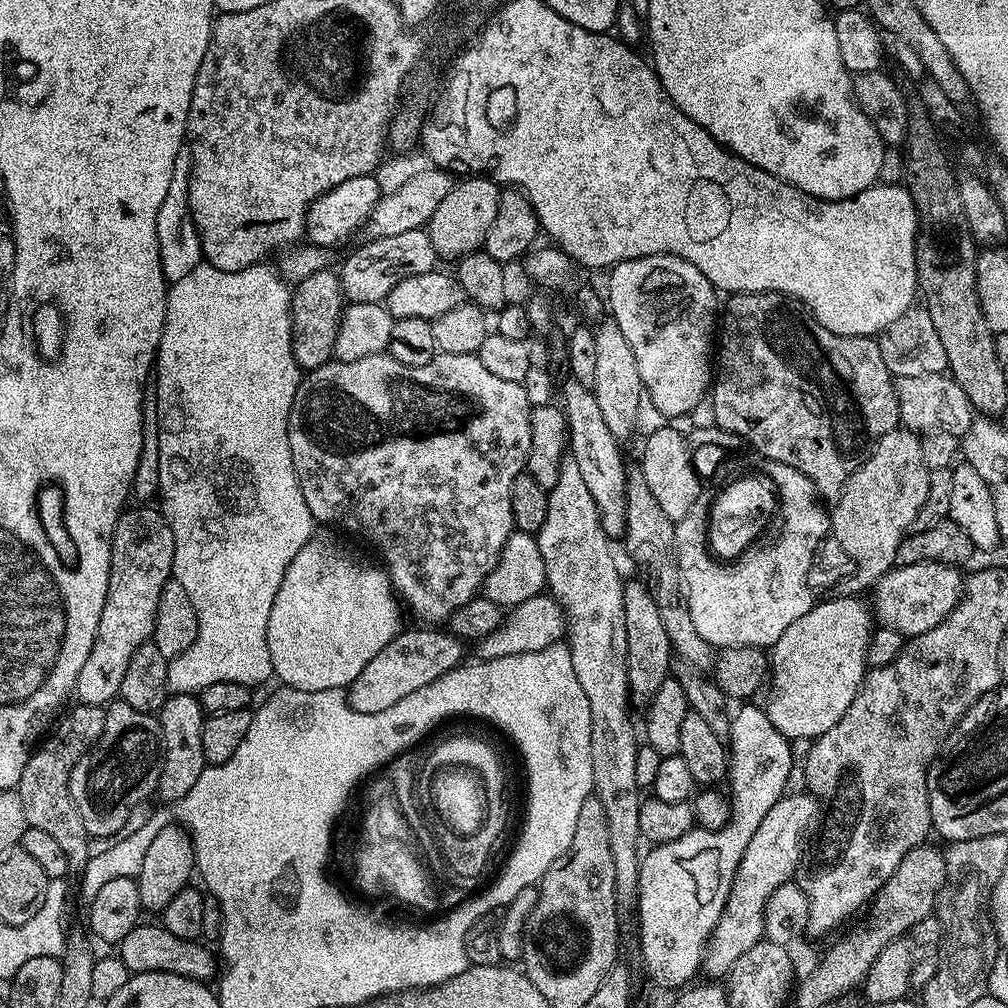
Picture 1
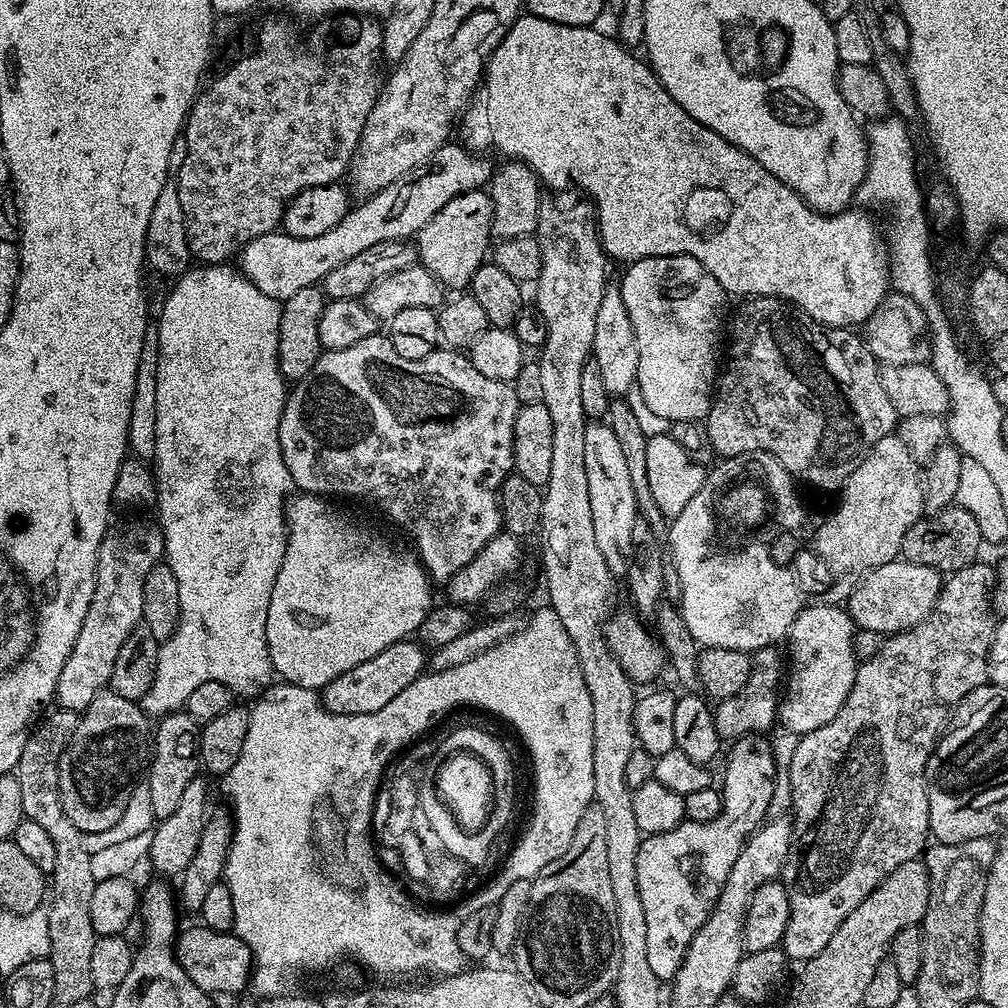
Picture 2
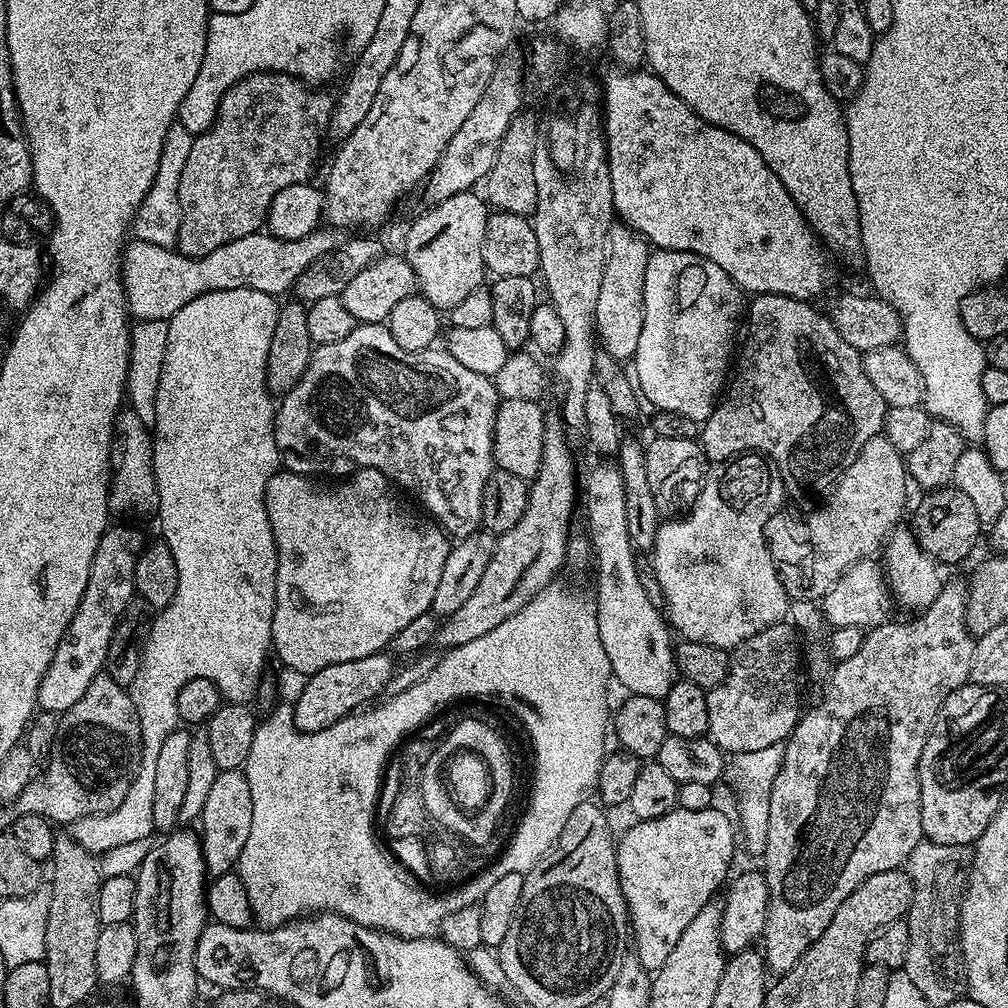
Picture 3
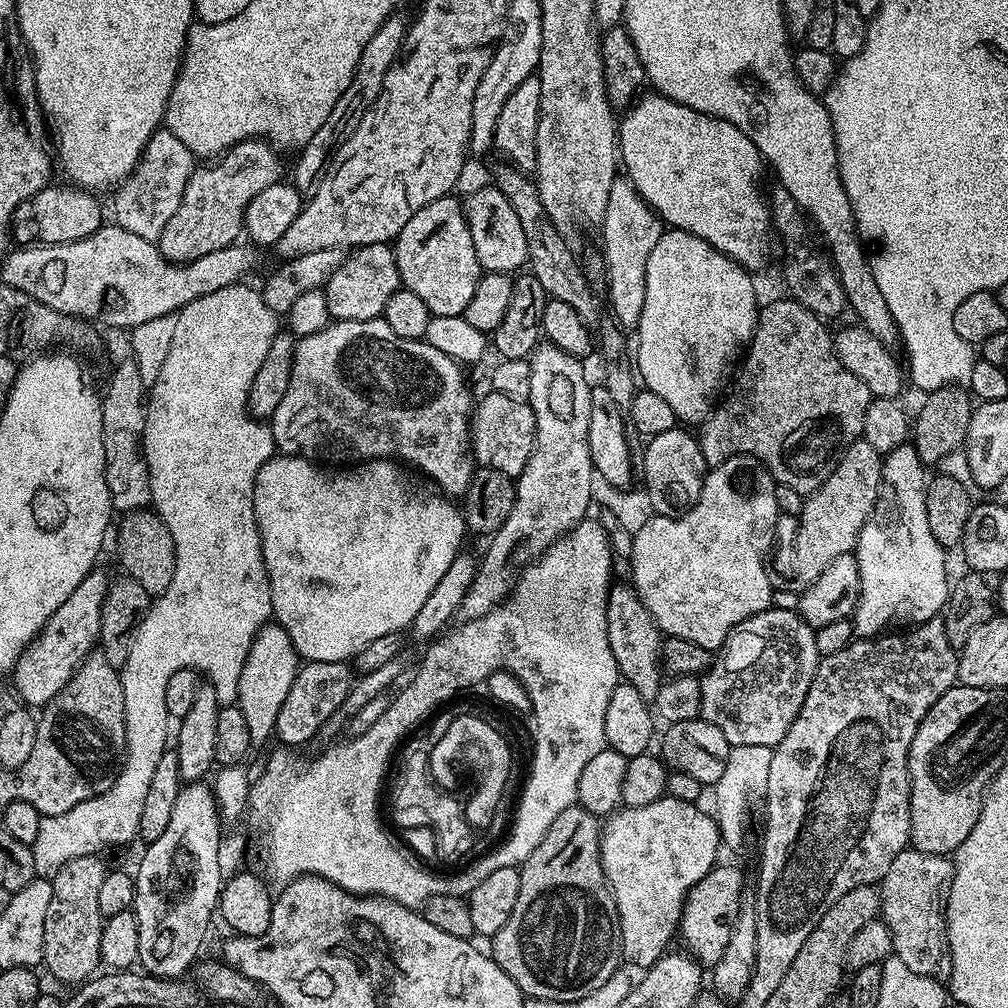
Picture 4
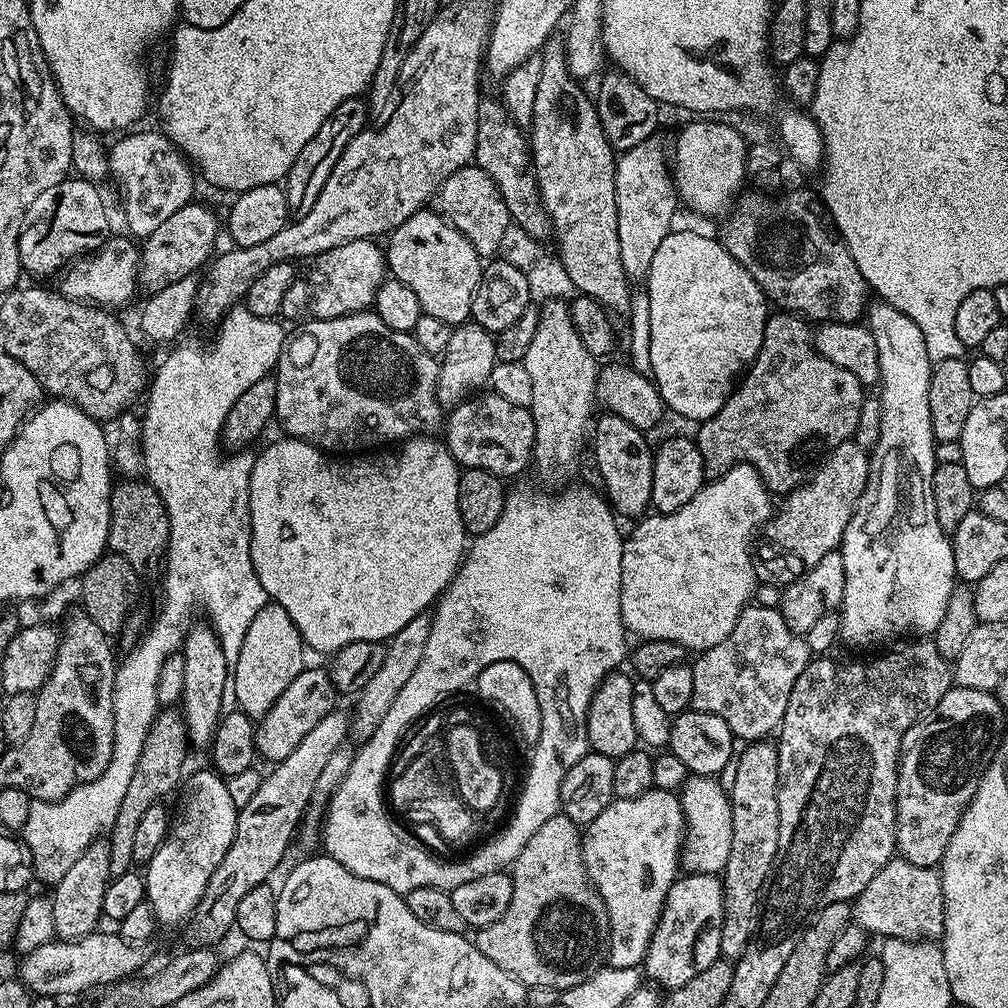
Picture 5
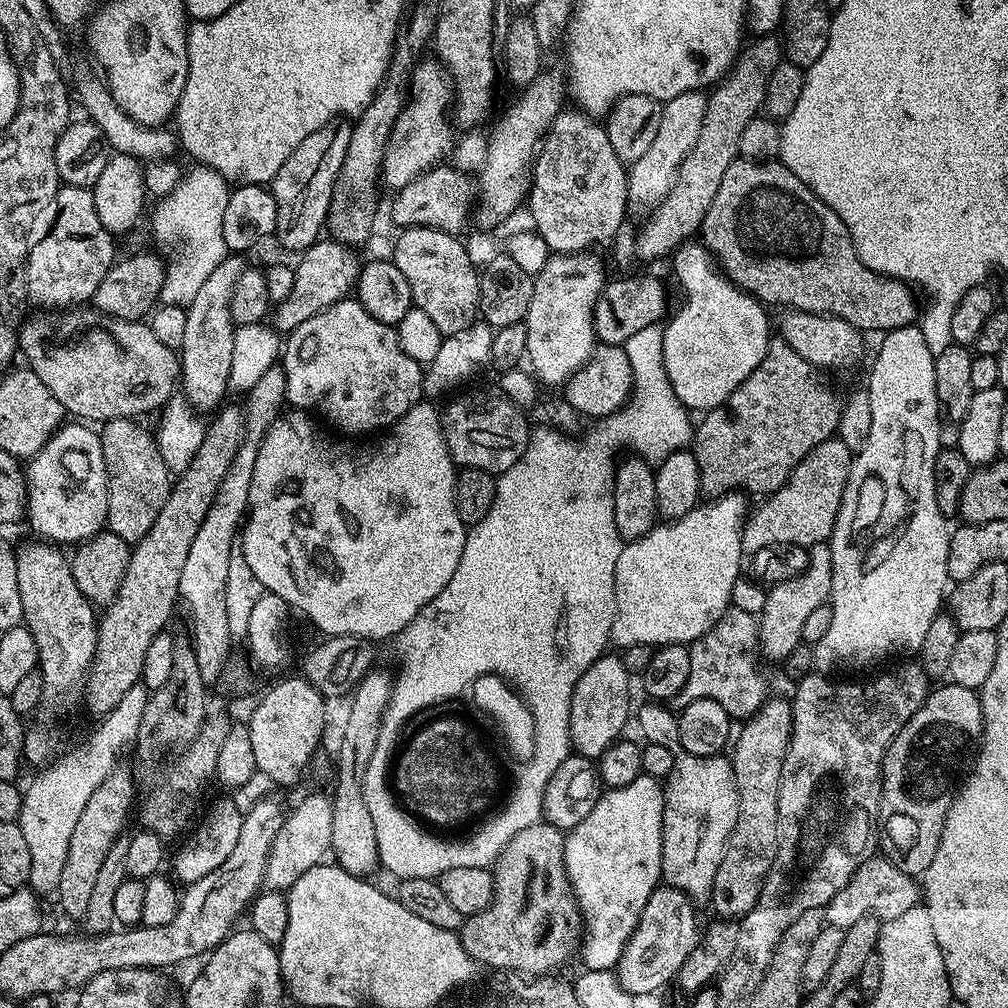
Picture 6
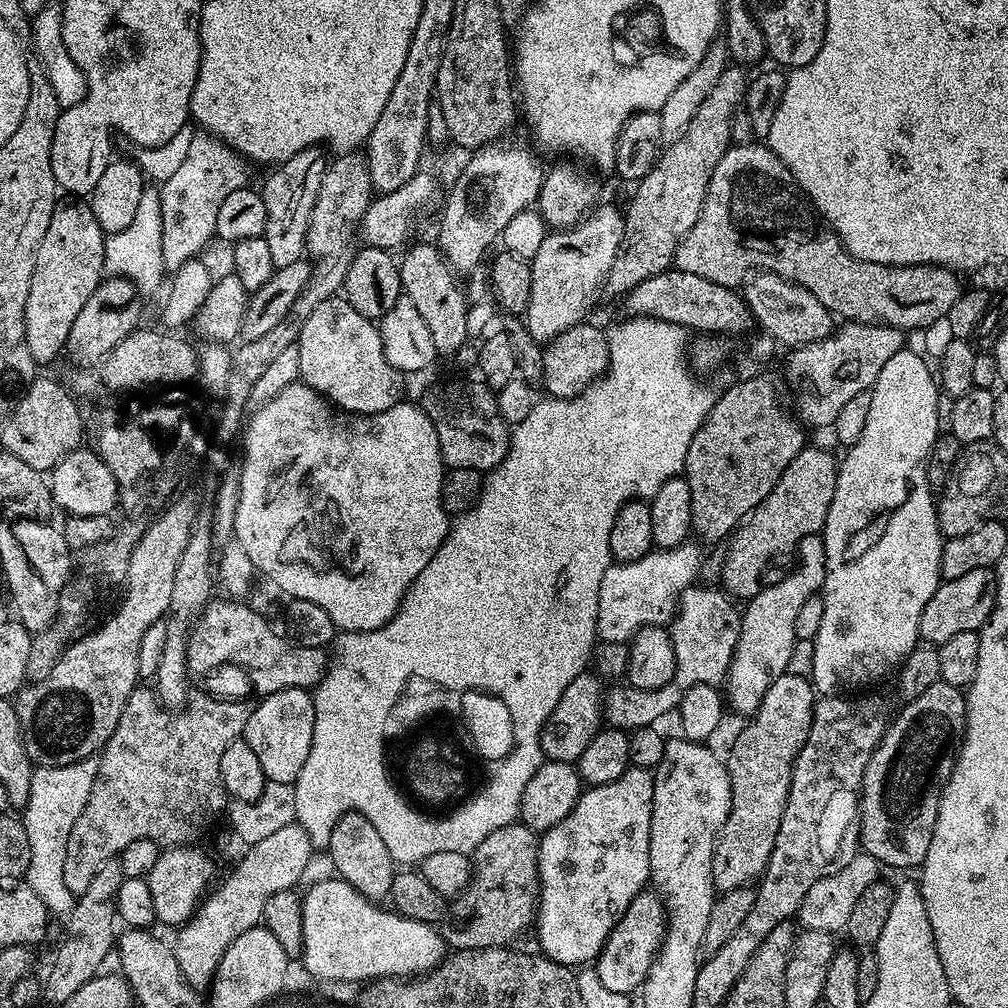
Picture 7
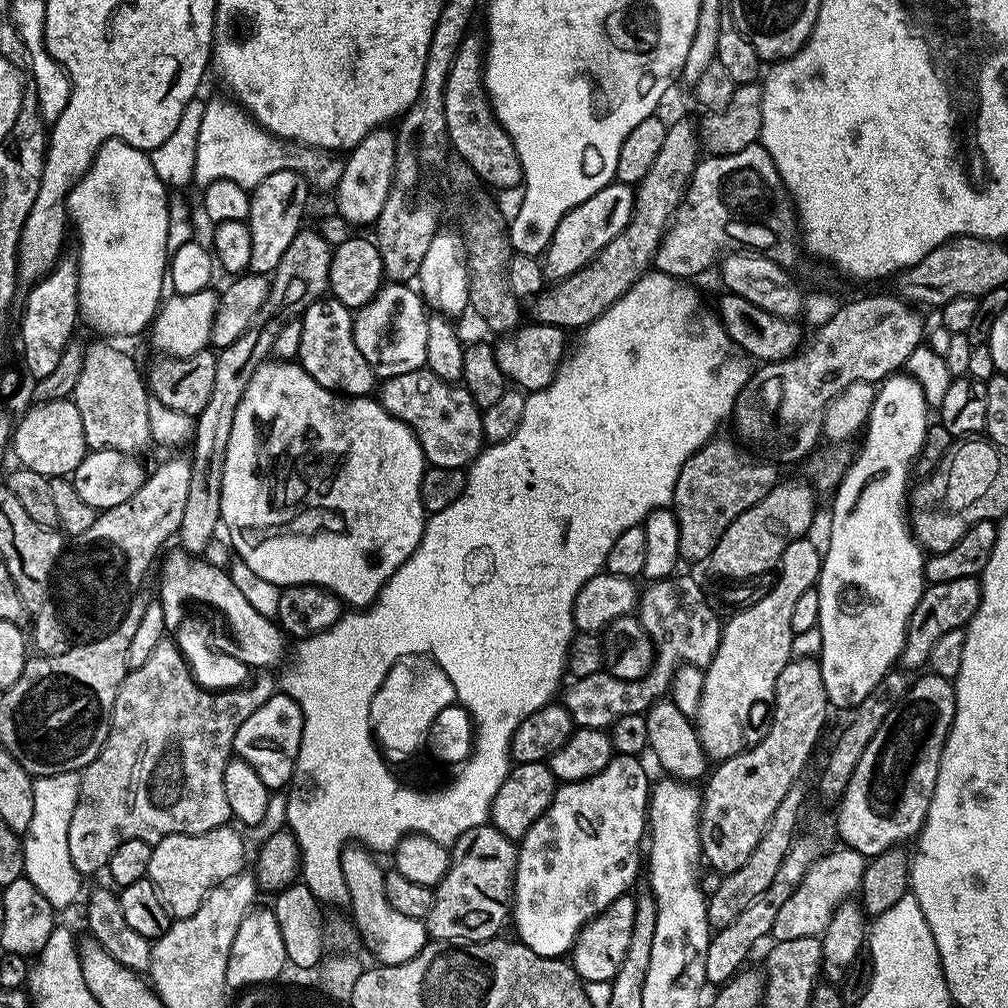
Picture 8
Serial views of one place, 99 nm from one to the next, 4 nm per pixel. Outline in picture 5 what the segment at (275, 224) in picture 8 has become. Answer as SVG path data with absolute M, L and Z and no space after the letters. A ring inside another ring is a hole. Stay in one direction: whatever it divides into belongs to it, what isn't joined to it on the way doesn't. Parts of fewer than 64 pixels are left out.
M355 96L342 102L342 106L338 106L334 114L326 118L326 122L322 122L322 130L318 130L318 134L314 134L314 138L310 138L310 142L302 146L294 166L290 166L288 175L282 184L288 199L288 210L293 217L310 214L310 206L318 202L318 194L322 194L322 186L326 186L326 178L330 178L338 158L342 158L346 146L359 132L364 131L369 120L367 99Z

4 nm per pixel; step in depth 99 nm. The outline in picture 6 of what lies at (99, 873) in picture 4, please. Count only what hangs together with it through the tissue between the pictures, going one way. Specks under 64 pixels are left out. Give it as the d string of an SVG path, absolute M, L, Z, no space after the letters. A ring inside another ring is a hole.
M112 772L102 782L102 786L90 794L90 802L86 804L86 810L82 810L82 815L74 826L74 834L70 836L66 866L62 866L58 899L61 910L70 919L83 921L86 906L90 903L90 894L94 891L94 882L98 879L98 870L102 867L102 858L106 858L110 846L114 846L114 842L125 831L124 823L131 812L132 776L128 772Z

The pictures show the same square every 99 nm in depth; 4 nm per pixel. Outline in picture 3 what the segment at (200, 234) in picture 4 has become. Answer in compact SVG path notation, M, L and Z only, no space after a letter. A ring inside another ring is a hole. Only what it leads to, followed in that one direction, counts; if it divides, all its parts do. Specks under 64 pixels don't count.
M256 72L253 76L242 78L220 99L220 109L216 111L216 120L204 132L193 139L190 154L186 157L186 166L182 169L182 182L178 182L178 198L183 209L180 218L180 229L176 239L176 248L183 256L205 256L210 250L218 250L218 246L226 246L226 242L234 242L234 238L246 238L246 234L254 234L265 227L270 202L278 190L286 190L286 186L305 183L320 156L320 139L325 139L328 131L328 120L332 116L333 97L327 96L324 90L317 90L294 76L287 76L285 72Z

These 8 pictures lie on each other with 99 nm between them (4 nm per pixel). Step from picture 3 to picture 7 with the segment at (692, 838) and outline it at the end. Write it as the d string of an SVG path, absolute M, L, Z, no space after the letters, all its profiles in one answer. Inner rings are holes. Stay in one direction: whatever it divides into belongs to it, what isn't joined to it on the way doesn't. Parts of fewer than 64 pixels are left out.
M629 766L614 782L593 784L581 791L574 810L562 822L539 837L538 874L540 899L536 909L534 933L540 939L539 951L548 959L569 966L587 965L599 956L606 938L623 918L625 910L639 892L645 891L650 870L650 818L654 802L652 772Z

